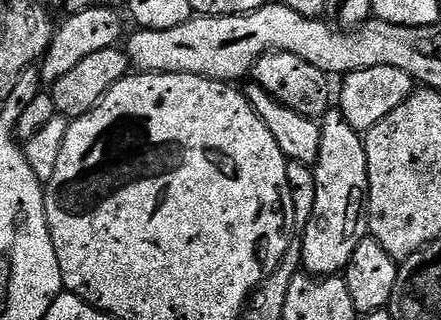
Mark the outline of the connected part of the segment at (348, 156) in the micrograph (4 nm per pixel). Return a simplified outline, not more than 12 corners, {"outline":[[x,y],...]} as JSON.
{"outline":[[342,113],[321,119],[317,199],[301,230],[312,277],[368,236],[367,156]]}

